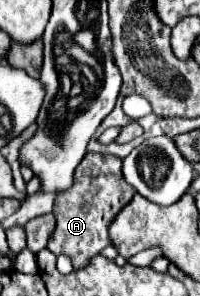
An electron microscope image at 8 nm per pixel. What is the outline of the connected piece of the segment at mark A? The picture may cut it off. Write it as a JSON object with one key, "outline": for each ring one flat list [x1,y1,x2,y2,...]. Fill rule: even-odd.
{"outline":[[87,155,75,169,75,183,71,191,59,193,55,201,55,229,49,239,53,253,67,253,73,259,73,269,85,265,93,253,111,245,109,225,117,213,131,203,137,191,125,181,121,173,121,159,115,155]]}

